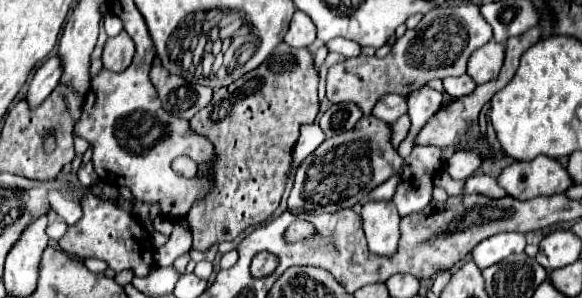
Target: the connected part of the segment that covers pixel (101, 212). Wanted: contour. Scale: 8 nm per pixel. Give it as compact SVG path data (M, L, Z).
M98 197L82 199L82 211L84 211L84 217L76 225L68 227L64 237L58 241L62 251L66 251L68 255L74 255L74 257L80 257L80 259L88 259L88 257L102 259L116 273L124 271L128 267L134 269L134 273L138 277L150 273L150 269L154 265L152 245L148 241L148 257L146 255L142 257L140 255L140 241L134 237L134 231L132 231L132 225L136 223L136 219L130 213L118 209L112 201L102 201Z

